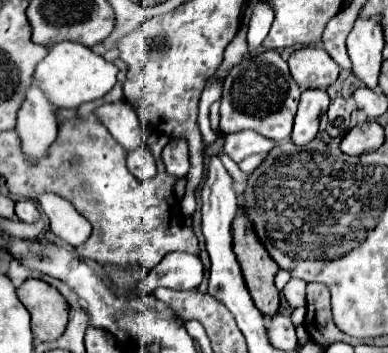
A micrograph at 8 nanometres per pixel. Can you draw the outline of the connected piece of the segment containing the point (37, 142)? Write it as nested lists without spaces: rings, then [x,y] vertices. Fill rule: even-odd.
[[[31,83],[25,91],[25,101],[17,113],[17,133],[21,137],[23,151],[29,161],[41,159],[49,145],[57,137],[57,115],[51,101],[45,97],[45,91],[37,83]]]

